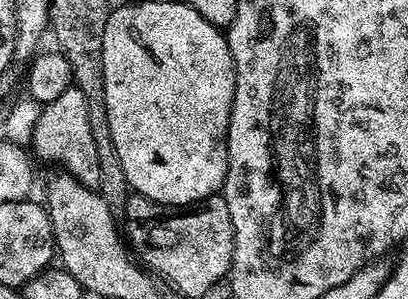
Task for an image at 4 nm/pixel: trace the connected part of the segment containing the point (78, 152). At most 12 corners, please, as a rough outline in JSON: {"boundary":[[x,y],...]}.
{"boundary":[[85,96],[42,107],[34,153],[98,190],[100,161]]}

